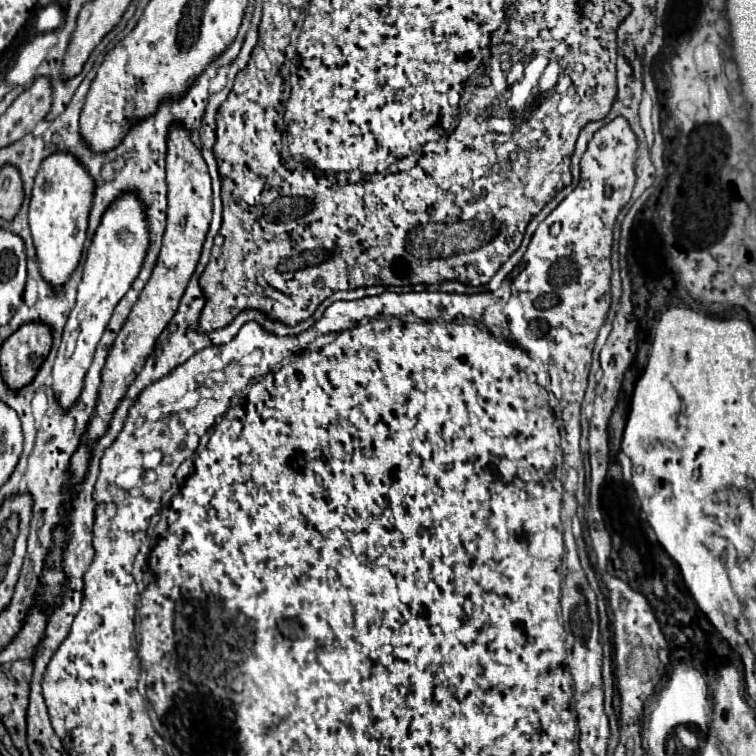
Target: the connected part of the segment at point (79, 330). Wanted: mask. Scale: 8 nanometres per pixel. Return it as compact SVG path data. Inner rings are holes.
M127 190L109 204L87 250L77 302L65 324L63 342L59 346L59 354L53 364L51 386L57 392L57 400L61 406L67 408L79 398L83 388L83 376L91 366L93 352L109 324L109 318L117 302L127 294L129 286L141 272L145 254L149 250L149 242L151 242L151 234L149 234L147 208L137 192Z

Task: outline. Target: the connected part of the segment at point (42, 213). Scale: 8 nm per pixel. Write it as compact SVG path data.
M57 152L41 162L29 204L29 228L37 248L39 270L43 278L55 288L63 286L69 280L69 274L81 260L93 194L95 180L87 172L83 162L79 158L73 158L73 154Z

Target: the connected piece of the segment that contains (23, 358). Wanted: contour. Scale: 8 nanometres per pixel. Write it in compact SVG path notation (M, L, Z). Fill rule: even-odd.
M43 322L19 326L1 346L1 376L13 388L27 386L51 350L51 328Z

